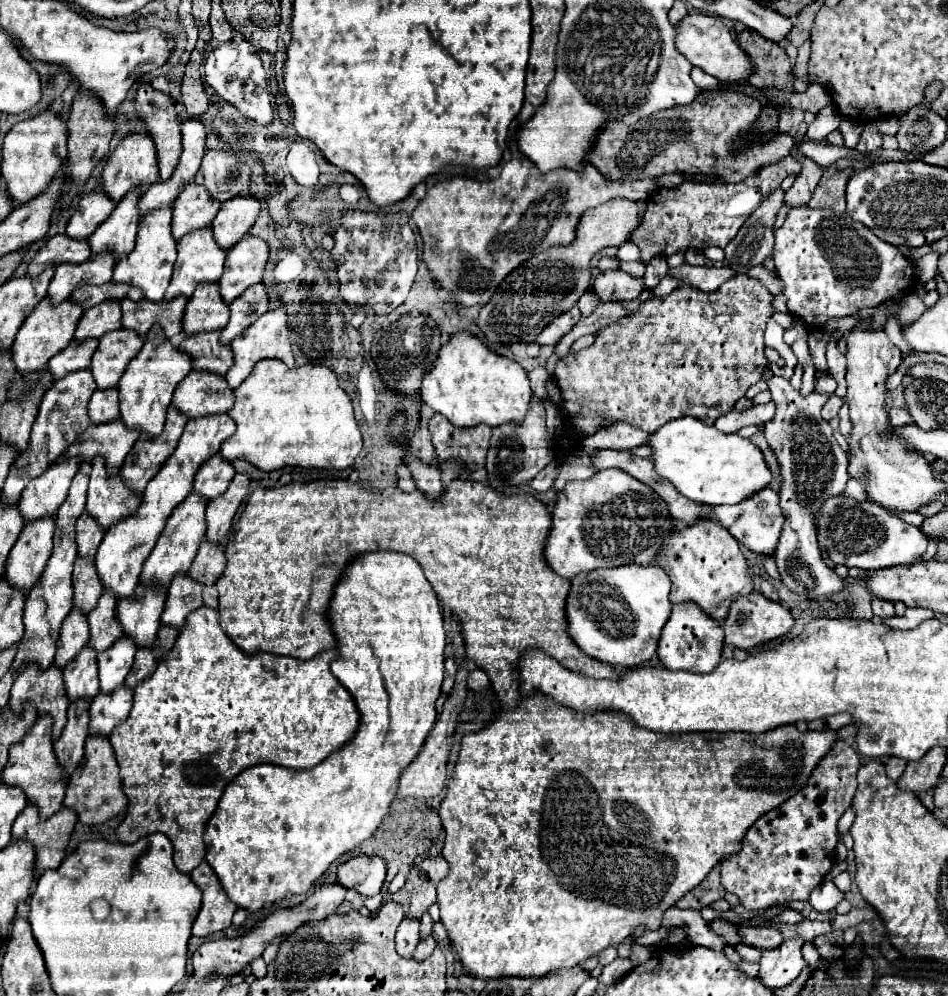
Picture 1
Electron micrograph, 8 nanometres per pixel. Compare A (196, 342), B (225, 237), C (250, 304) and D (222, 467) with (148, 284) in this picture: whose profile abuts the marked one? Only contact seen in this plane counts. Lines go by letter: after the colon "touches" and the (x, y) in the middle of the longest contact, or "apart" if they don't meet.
A: apart
B: apart
C: apart
D: apart

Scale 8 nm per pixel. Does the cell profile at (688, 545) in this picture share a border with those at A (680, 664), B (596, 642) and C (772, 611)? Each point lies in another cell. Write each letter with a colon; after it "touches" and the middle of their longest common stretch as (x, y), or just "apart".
A: touches (700, 609)
B: touches (668, 577)
C: touches (735, 600)

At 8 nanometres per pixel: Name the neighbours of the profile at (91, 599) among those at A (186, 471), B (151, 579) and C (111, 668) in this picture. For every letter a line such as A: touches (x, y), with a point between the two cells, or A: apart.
A: touches (98, 576)
B: apart
C: apart

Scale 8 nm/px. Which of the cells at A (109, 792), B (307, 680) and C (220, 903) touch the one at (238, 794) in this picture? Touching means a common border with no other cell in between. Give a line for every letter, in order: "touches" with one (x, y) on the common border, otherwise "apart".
A: apart
B: touches (289, 767)
C: touches (220, 884)

